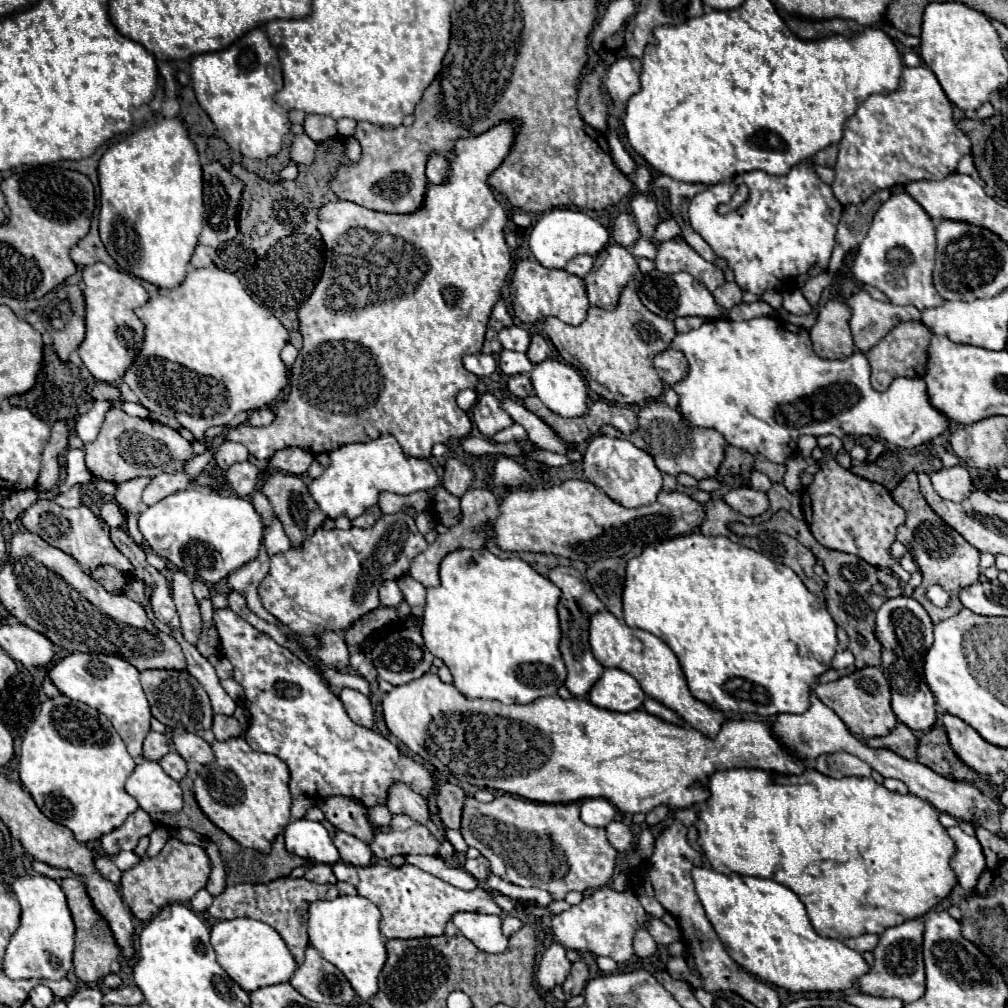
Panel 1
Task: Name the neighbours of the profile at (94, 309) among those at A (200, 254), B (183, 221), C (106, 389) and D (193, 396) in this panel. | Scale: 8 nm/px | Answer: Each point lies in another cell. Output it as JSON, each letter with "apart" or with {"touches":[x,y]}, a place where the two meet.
{"A":"apart","B":{"touches":[131,273]},"C":{"touches":[106,381]},"D":{"touches":[143,335]}}

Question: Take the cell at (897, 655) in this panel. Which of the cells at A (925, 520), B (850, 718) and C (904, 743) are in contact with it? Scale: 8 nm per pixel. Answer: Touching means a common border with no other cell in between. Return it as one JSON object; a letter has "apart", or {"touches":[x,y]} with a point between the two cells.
{"A":{"touches":[924,608]},"B":{"touches":[890,694]},"C":{"touches":[909,727]}}

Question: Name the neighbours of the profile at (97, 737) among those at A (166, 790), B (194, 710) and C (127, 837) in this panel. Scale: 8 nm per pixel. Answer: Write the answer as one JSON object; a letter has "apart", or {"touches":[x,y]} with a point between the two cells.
{"A":{"touches":[125,786]},"B":"apart","C":{"touches":[116,827]}}

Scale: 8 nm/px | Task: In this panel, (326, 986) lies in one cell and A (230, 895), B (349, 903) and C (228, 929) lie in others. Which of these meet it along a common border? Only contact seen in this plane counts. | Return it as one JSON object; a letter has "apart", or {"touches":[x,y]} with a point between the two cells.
{"A":{"touches":[304,955]},"B":{"touches":[335,967]},"C":{"touches":[293,972]}}

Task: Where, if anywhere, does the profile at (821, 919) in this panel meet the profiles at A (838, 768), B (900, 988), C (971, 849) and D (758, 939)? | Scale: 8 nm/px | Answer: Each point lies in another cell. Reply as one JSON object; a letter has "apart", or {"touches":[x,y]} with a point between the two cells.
{"A":{"touches":[836,777]},"B":{"touches":[899,924]},"C":{"touches":[953,855]},"D":{"touches":[783,885]}}

